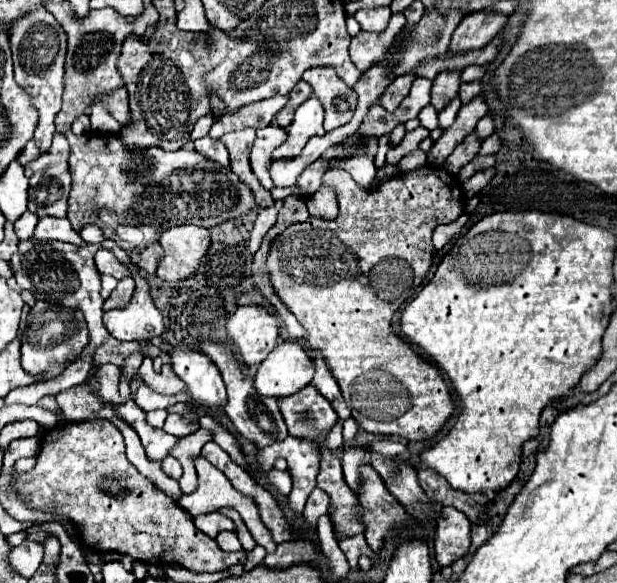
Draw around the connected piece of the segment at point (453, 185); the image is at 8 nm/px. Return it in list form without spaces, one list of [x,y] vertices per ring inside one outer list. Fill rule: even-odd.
[[[421,167],[417,171],[395,175],[377,185],[377,189],[361,189],[349,173],[331,169],[325,173],[323,183],[337,191],[339,217],[335,221],[309,217],[307,223],[295,223],[285,229],[271,245],[267,269],[271,283],[309,331],[305,339],[311,349],[325,355],[333,371],[343,399],[351,409],[353,419],[369,433],[399,435],[409,441],[423,441],[435,437],[455,411],[449,387],[445,385],[439,369],[421,359],[391,327],[393,313],[409,301],[433,263],[431,235],[437,225],[455,221],[465,211],[465,195],[459,181],[439,167]]]

